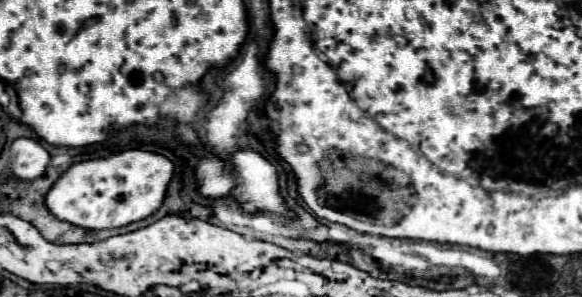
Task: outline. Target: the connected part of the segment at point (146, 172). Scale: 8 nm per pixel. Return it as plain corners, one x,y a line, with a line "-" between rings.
124,151
106,159
82,161
72,165
54,183
46,195
46,207
56,219
82,229
122,227
152,215
162,205
172,175
172,163
148,151

